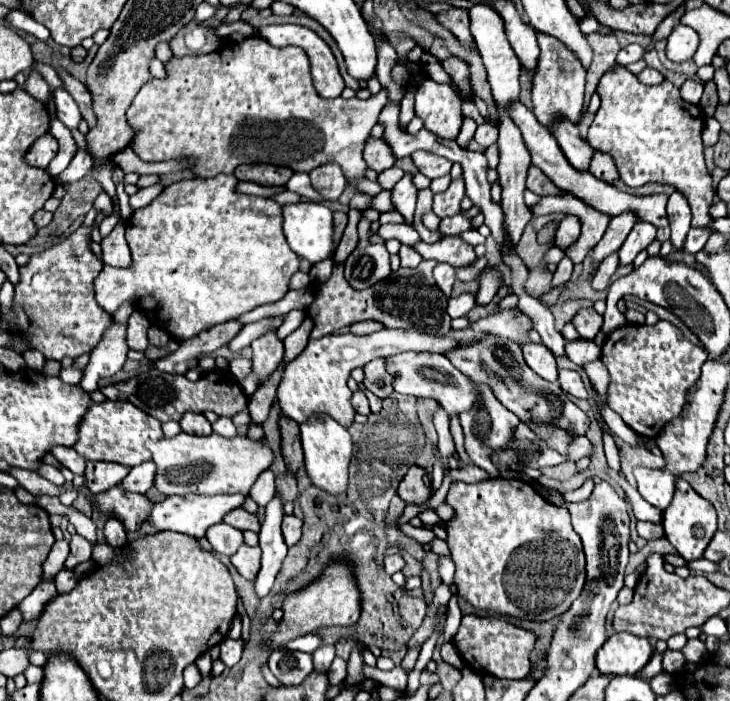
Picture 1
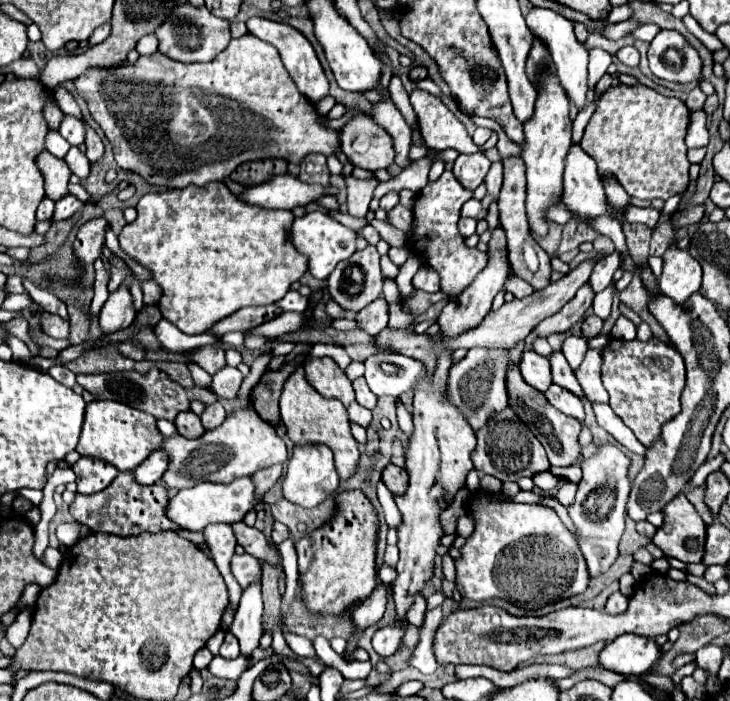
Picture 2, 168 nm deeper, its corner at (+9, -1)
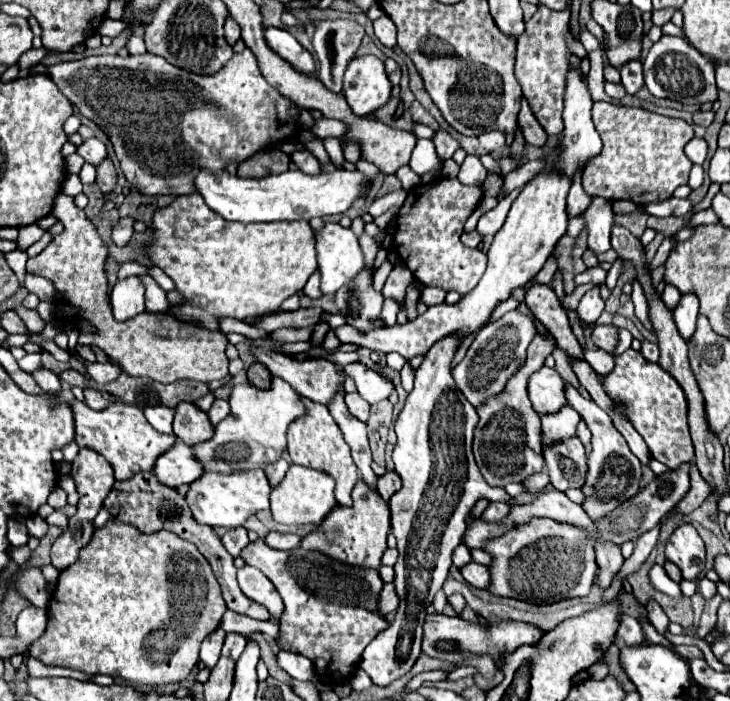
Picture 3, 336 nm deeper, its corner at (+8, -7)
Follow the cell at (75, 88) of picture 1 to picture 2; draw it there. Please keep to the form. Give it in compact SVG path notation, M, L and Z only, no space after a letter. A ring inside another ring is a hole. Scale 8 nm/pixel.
M85 126L85 146L87 146L85 154L89 162L97 162L103 156L103 142L91 126Z

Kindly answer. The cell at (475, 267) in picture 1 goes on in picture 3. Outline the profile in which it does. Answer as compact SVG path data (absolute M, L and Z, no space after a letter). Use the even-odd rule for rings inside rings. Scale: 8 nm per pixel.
M438 178L412 188L396 216L394 248L414 278L424 286L456 290L462 296L476 286L484 274L486 256L460 242L466 220L482 200L482 186L466 186L458 178Z

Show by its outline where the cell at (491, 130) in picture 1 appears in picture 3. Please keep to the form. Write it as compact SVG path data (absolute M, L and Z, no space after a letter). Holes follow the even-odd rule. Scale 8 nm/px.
M490 130L488 134L482 134L478 140L480 140L480 144L482 144L488 152L494 152L494 150L500 150L502 146L506 146L506 138L504 138L504 134L498 132L498 130Z

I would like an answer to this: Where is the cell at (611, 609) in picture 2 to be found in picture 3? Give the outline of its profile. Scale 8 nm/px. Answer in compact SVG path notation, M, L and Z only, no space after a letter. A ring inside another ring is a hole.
M622 614L620 628L616 632L616 644L618 646L640 646L644 642L646 642L646 634L644 634L642 624L636 618Z

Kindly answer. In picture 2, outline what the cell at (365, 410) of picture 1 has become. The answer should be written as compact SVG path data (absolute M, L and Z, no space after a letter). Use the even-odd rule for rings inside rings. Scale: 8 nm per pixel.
M309 358L305 372L315 390L327 398L339 398L345 406L355 402L355 390L345 372L331 358Z

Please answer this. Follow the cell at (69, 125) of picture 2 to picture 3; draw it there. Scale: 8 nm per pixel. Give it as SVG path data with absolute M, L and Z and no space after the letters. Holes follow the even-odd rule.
M90 138L90 140L84 140L82 146L78 146L78 154L92 166L98 166L106 156L108 156L108 150L106 146L98 140L98 138Z

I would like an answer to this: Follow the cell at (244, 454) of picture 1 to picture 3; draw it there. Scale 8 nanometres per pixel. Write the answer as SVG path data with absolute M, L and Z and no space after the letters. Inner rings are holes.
M272 376L268 390L260 390L250 382L236 384L228 402L230 414L216 426L214 438L194 446L196 456L204 464L206 472L216 470L222 474L232 474L250 468L266 468L286 450L286 430L290 422L306 414L302 396L278 376Z

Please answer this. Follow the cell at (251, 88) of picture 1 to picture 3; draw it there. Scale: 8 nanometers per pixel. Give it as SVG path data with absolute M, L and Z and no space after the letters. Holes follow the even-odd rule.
M246 48L244 52L240 54L234 54L234 58L224 66L224 70L220 70L220 74L214 74L214 76L200 76L200 74L192 74L192 72L184 72L176 66L172 66L170 62L166 62L164 58L160 56L154 56L150 52L146 54L140 54L140 56L110 56L110 54L102 54L102 56L88 56L88 58L82 58L78 62L62 62L62 64L54 64L54 66L48 66L46 68L48 76L54 80L54 84L58 86L58 90L80 110L82 116L94 120L104 132L108 132L110 136L110 142L114 146L114 152L120 160L120 168L126 176L126 180L138 188L138 192L146 194L146 196L156 196L156 194L174 194L174 196L180 196L180 194L192 194L192 174L196 174L196 170L200 170L200 166L208 166L208 170L222 170L226 168L226 164L230 162L244 162L246 158L250 158L252 154L256 154L258 150L264 150L266 146L270 144L278 144L278 142L284 142L288 140L288 136L294 136L296 134L296 120L288 114L288 108L290 108L290 100L284 98L282 94L278 94L278 90L274 90L272 86L268 86L268 82L264 80L264 76L260 74L260 68L258 68L258 62L256 62L256 56Z

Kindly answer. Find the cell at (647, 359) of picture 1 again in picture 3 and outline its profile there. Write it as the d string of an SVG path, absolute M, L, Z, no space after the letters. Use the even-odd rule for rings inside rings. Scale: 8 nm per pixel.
M630 348L624 354L616 356L616 366L612 374L604 378L604 390L610 398L626 404L628 420L648 444L654 460L666 464L670 470L676 470L686 462L694 462L694 446L688 438L686 422L688 404L684 392L666 370L662 370L658 364L648 362L640 352Z

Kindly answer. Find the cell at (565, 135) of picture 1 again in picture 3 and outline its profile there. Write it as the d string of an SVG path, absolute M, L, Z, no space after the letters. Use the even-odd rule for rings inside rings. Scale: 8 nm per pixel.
M592 198L590 208L582 214L588 226L588 248L596 254L610 250L610 230L612 230L612 206L604 198Z

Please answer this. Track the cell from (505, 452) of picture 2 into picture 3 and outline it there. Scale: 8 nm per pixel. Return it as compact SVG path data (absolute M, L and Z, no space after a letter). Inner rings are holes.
M536 334L528 348L528 358L524 366L520 366L508 378L504 390L498 396L488 398L484 406L476 408L480 420L474 434L474 458L484 480L490 486L506 486L510 482L520 482L520 478L528 478L528 474L544 466L544 458L540 454L540 416L532 408L526 386L528 378L542 368L544 358L552 354L554 348L556 344L552 342L552 338L544 340L540 334Z

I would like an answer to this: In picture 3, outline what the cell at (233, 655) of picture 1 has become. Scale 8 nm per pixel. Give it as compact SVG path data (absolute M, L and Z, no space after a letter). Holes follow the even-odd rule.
M228 634L226 636L226 642L224 642L224 648L222 648L222 654L238 660L240 654L244 652L244 648L246 648L246 642L248 640L242 634Z

